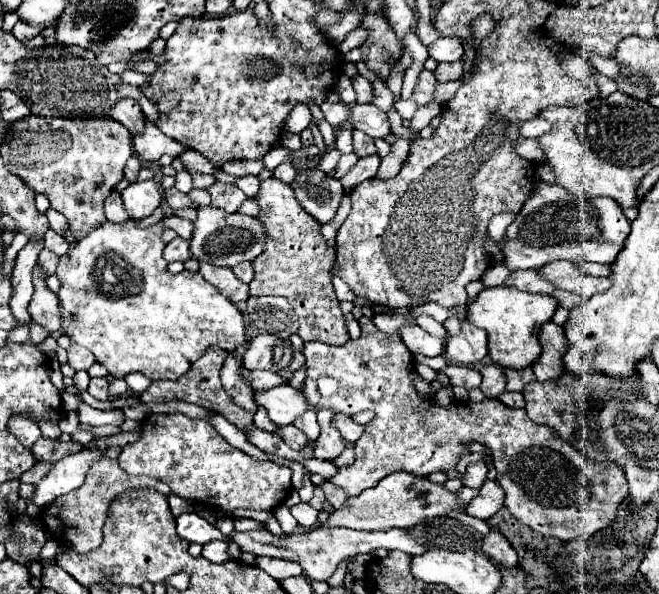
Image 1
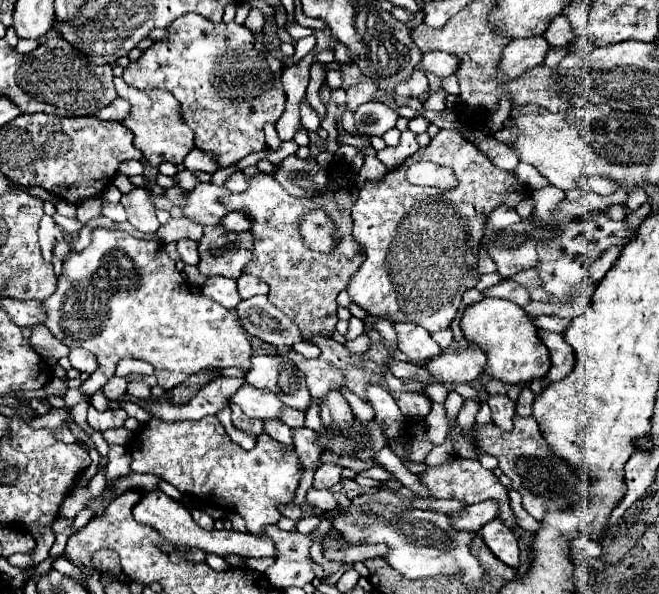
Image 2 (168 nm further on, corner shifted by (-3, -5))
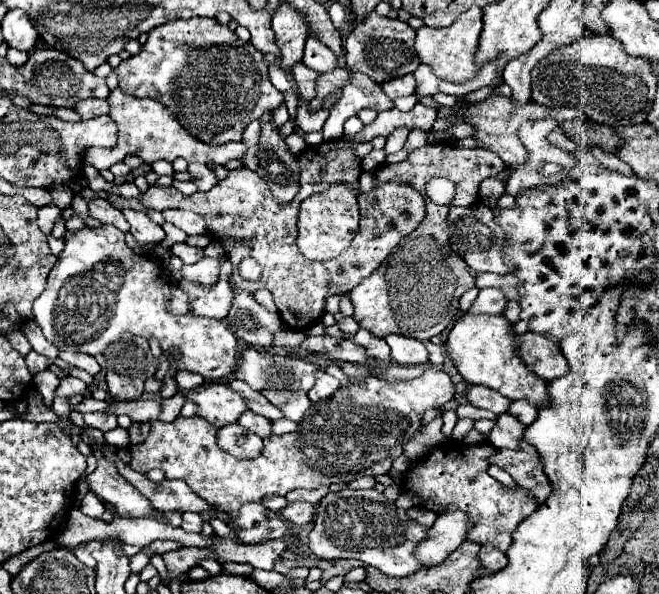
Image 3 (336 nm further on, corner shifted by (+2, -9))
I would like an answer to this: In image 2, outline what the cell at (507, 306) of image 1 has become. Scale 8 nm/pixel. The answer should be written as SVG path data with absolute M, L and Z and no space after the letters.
M483 299L469 305L461 317L461 331L467 343L473 343L487 355L485 375L509 385L531 385L533 379L543 379L549 371L549 351L537 337L537 327L527 317L523 307L505 299Z

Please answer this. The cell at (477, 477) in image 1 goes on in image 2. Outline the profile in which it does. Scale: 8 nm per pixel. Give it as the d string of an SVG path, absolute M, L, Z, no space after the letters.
M451 457L451 461L443 463L443 465L435 465L435 467L427 467L427 471L423 471L421 475L417 475L419 481L427 487L431 497L437 499L457 499L461 503L481 503L481 501L495 501L499 505L499 519L509 527L509 529L517 529L517 517L511 511L509 505L509 495L507 489L501 485L501 481L493 475L493 471L485 469L477 459L463 459L463 457Z

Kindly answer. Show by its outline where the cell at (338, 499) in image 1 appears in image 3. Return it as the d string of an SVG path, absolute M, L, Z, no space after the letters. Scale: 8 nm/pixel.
M300 501L288 503L286 509L282 511L282 517L284 517L286 521L294 523L294 525L306 525L306 523L310 523L312 517L314 517L314 505L310 505L310 503L300 503Z

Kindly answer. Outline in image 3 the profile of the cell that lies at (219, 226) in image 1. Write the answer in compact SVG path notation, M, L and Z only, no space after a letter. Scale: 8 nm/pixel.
M202 257L194 265L184 265L182 275L188 281L200 283L200 285L212 285L218 281L218 275L220 275L220 259Z

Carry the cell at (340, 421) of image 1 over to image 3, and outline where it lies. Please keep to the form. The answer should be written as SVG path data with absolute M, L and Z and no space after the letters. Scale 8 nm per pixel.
M316 371L316 385L308 391L308 397L312 403L318 403L326 397L332 397L340 389L340 381L332 375L326 375L324 371Z

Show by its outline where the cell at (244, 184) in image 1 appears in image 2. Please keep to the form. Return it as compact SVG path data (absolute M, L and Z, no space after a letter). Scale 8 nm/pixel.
M235 171L227 181L225 181L225 187L231 189L233 193L241 193L247 189L247 177L243 175L243 171Z

